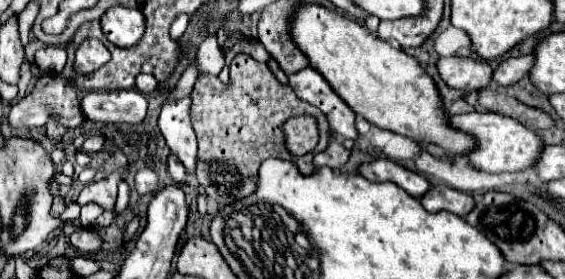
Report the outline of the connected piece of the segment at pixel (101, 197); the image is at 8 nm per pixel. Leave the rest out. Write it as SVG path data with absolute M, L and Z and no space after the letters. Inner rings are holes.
M122 166L116 172L112 172L106 180L92 182L92 184L84 186L84 190L78 196L78 204L84 206L88 202L96 202L104 210L112 210L116 206L116 186L122 182L122 174L124 174L126 168L128 166Z

